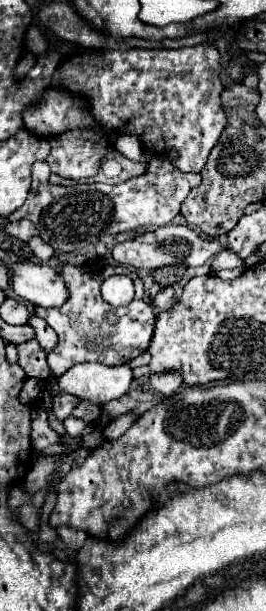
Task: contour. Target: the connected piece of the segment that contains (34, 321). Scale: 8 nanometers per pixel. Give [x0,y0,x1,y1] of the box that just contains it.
[27,315,57,351]

